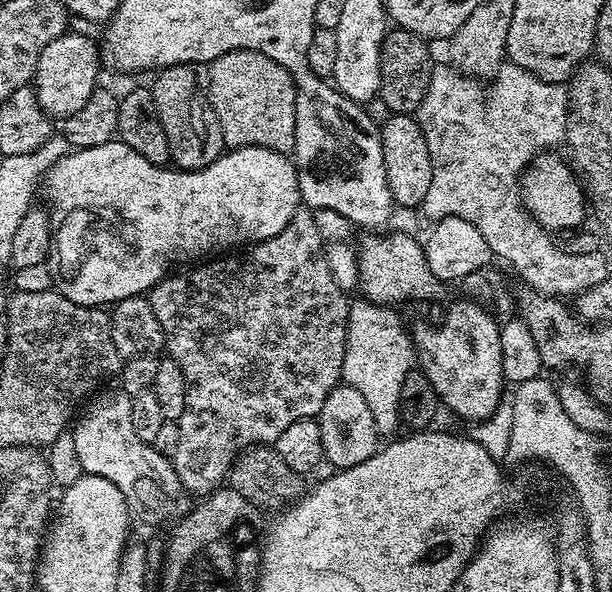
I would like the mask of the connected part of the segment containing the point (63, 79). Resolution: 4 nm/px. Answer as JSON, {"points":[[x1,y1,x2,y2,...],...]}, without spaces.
{"points":[[67,32,56,36,44,52,40,52,40,60,36,64,33,87,40,100,40,108,54,120,65,120,72,112,80,112,88,96,99,85,98,58,100,62,100,46,88,34]]}

